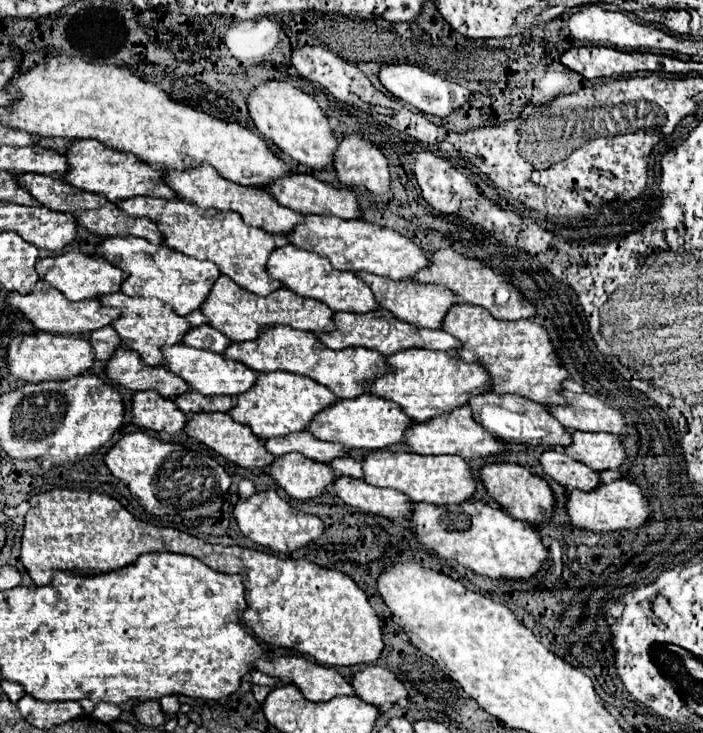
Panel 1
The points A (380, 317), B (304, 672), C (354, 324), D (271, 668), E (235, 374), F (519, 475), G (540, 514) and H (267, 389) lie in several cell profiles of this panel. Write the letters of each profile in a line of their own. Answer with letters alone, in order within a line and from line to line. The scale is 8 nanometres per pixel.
A C
B D
E
F G
H

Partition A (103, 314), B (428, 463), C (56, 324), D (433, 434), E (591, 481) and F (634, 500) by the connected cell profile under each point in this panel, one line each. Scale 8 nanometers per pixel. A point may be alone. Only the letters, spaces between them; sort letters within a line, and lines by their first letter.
A C
B
D
E
F

